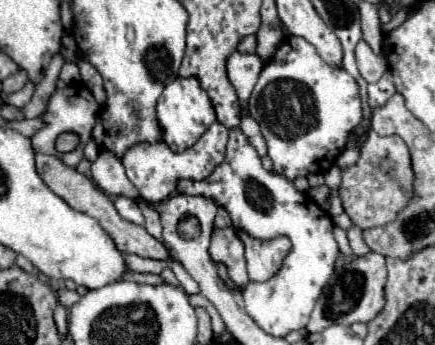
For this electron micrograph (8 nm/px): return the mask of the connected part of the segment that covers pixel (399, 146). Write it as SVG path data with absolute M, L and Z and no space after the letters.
M368 130L368 140L362 146L360 160L344 170L340 198L344 212L350 216L352 224L366 230L374 226L384 226L392 222L398 212L408 206L414 192L414 172L408 146L400 136L378 136Z

